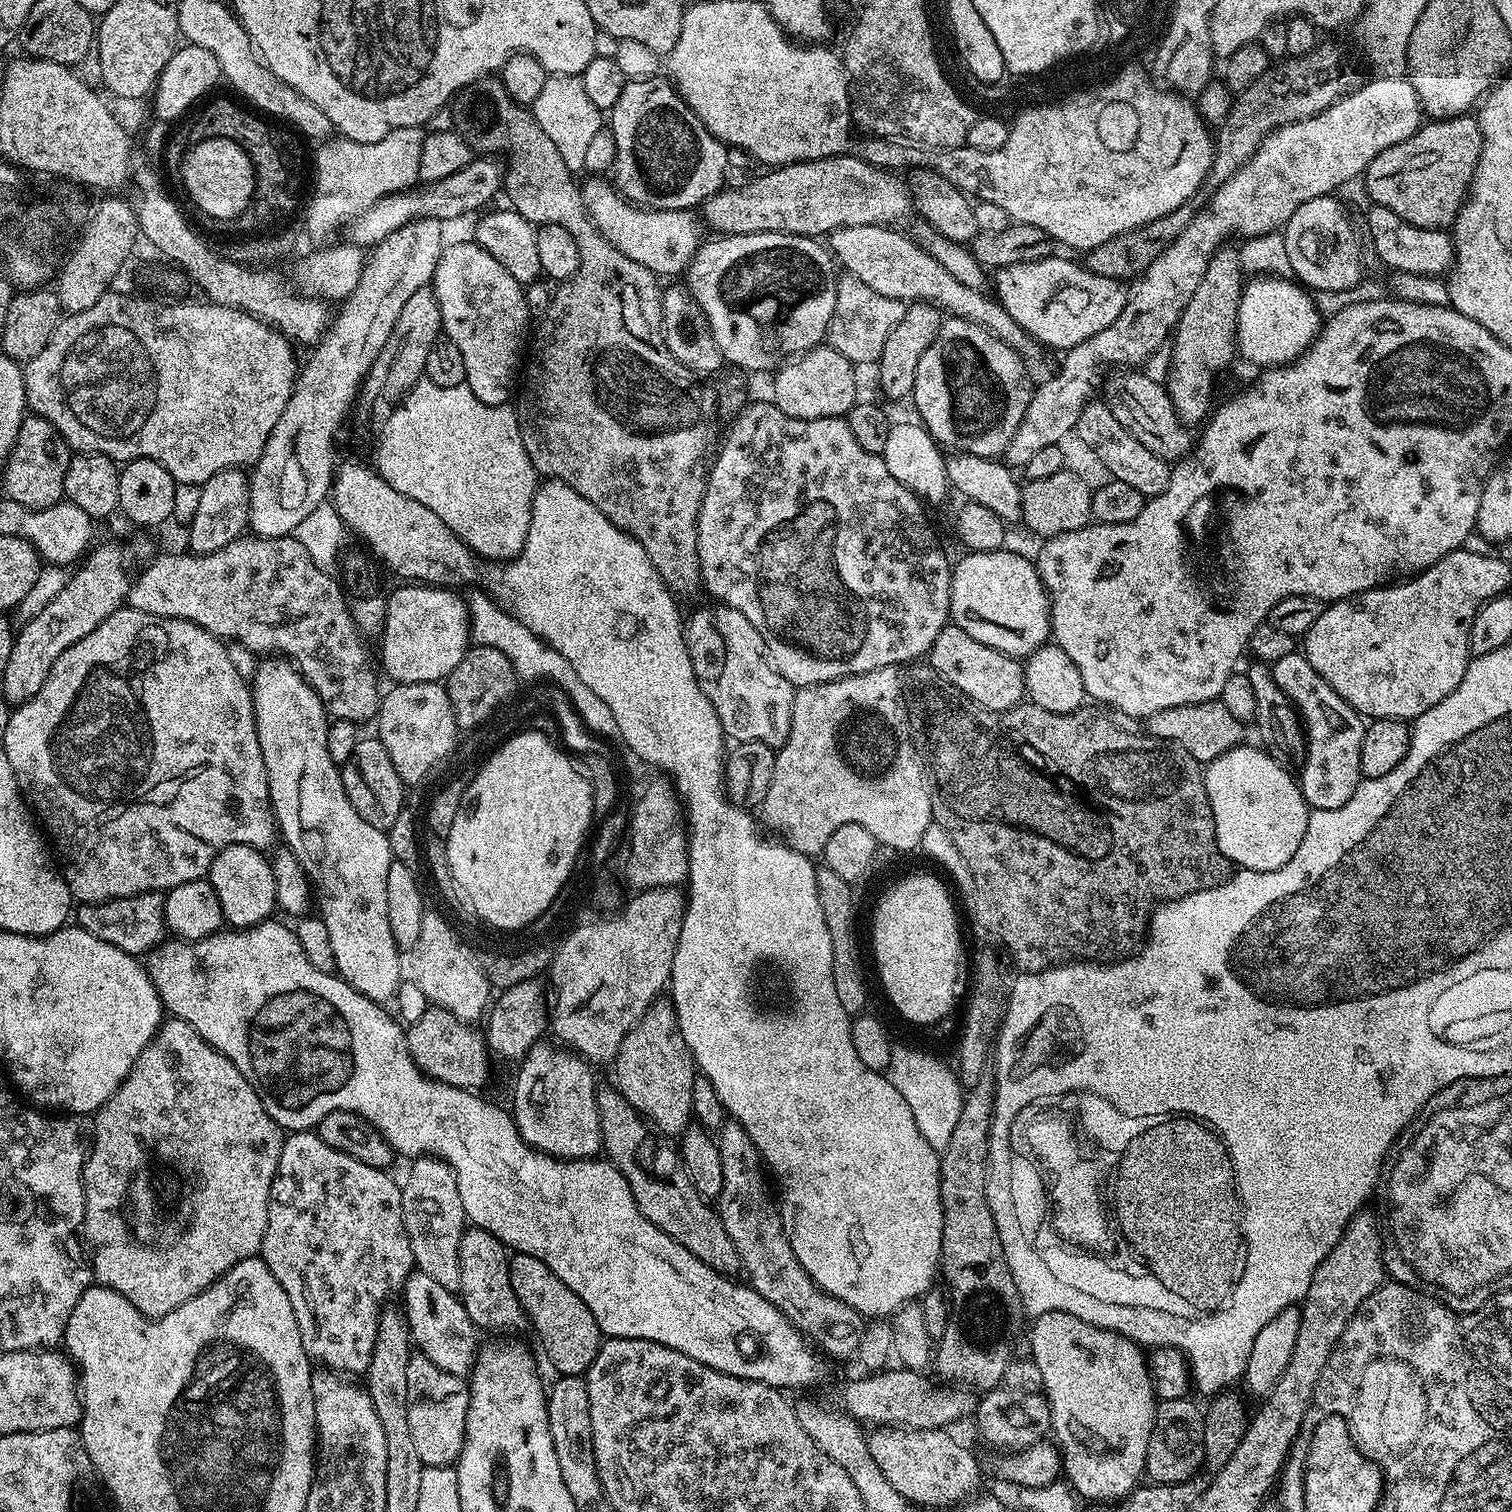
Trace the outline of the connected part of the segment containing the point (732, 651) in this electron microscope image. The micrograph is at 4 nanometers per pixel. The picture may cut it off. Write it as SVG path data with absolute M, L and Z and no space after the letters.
M708 602L705 608L700 608L692 617L687 617L684 625L684 641L690 654L690 662L694 666L694 674L698 678L698 686L710 698L714 710L718 714L718 722L722 722L725 737L733 741L743 742L753 740L769 744L773 750L779 750L790 734L790 722L794 710L796 688L768 659L768 648L764 644L762 634L750 626L746 614L734 610L728 604Z

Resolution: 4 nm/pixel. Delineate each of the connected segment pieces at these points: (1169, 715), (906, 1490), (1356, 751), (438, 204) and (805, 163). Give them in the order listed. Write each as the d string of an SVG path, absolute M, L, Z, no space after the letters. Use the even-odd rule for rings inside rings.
M1218 698L1186 706L1170 706L1170 710L1158 710L1158 714L1146 717L1147 735L1175 744L1204 766L1232 748L1243 745L1246 740L1244 728L1245 721L1234 718Z
M876 1426L866 1437L870 1455L878 1462L886 1482L911 1505L952 1510L981 1491L980 1464L975 1454L944 1428Z
M1299 651L1286 654L1286 658L1278 658L1270 667L1272 681L1296 705L1300 719L1304 722L1306 751L1302 761L1304 769L1298 772L1298 781L1309 809L1334 810L1350 802L1362 779L1360 751L1365 721L1325 682L1322 674L1318 674L1318 670L1314 670L1314 666L1310 666L1310 662Z
M484 154L473 158L462 170L450 174L450 178L433 180L413 186L402 192L395 192L366 209L360 216L352 218L347 225L347 239L357 244L359 248L368 250L380 244L382 238L394 234L402 226L417 219L433 219L441 222L456 220L459 216L468 216L471 212L479 213L487 209L488 204L496 195L501 195L504 186L505 165L499 164L499 159ZM488 204L488 205L487 205ZM480 208L480 209L479 209Z
M856 154L827 156L821 160L803 160L797 164L786 164L765 171L765 176L756 176L737 188L731 186L715 192L702 205L702 220L714 228L718 234L745 236L759 232L790 234L791 236L827 237L835 228L846 226L870 226L887 224L900 226L900 223L914 212L912 190L903 175L895 171L880 168L876 164L867 164Z

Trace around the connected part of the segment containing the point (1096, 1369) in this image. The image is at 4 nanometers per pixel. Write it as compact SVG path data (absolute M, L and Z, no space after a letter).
M1047 1312L1041 1316L1035 1317L1030 1324L1030 1332L1032 1328L1032 1352L1030 1358L1038 1366L1038 1371L1042 1374L1042 1382L1044 1383L1042 1392L1050 1406L1050 1414L1052 1415L1051 1435L1054 1437L1054 1443L1060 1450L1060 1459L1062 1461L1062 1472L1067 1483L1073 1493L1081 1501L1096 1500L1097 1505L1111 1503L1122 1500L1129 1496L1134 1489L1141 1483L1140 1475L1145 1475L1146 1469L1146 1450L1150 1446L1150 1434L1154 1430L1154 1418L1156 1417L1157 1398L1156 1391L1152 1386L1152 1379L1148 1374L1148 1358L1145 1349L1139 1344L1135 1344L1130 1338L1126 1338L1117 1332L1111 1332L1105 1328L1094 1326L1090 1322L1082 1322L1082 1318L1074 1318L1074 1314L1066 1314L1065 1312Z

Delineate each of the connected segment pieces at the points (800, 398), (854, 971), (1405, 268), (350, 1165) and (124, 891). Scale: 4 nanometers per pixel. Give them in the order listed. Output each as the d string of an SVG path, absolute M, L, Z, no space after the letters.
M817 346L789 359L775 373L777 376L772 380L771 399L778 406L778 410L782 410L782 414L790 414L790 418L813 420L847 417L848 411L858 402L856 372L854 365L842 354L838 354L838 350Z
M820 866L816 869L816 881L818 882L818 898L822 902L822 914L826 917L826 930L830 930L830 942L834 946L834 980L838 989L838 999L842 1001L842 1010L850 1014L860 1014L865 1011L868 1004L868 988L864 985L864 968L856 964L860 956L856 953L856 936L852 933L852 923L856 920L856 904L852 901L853 885L839 874L834 874L834 870Z
M1373 203L1368 212L1368 236L1372 239L1372 248L1380 255L1382 263L1392 272L1405 272L1415 276L1440 278L1451 269L1456 255L1452 237L1447 231L1422 229L1410 222L1398 218L1393 210L1386 210L1380 204Z
M315 1131L294 1132L284 1137L284 1145L282 1146L282 1154L278 1158L278 1172L274 1174L274 1182L270 1186L270 1202L268 1203L268 1225L266 1226L266 1234L262 1238L262 1246L258 1253L260 1259L266 1262L266 1266L270 1266L270 1274L274 1274L274 1278L278 1278L278 1286L282 1286L282 1290L286 1290L286 1298L290 1298L290 1306L294 1306L294 1318L298 1318L298 1330L302 1334L302 1346L306 1350L308 1359L313 1362L325 1360L327 1367L332 1370L339 1370L341 1373L347 1374L349 1377L356 1378L356 1375L367 1373L370 1366L370 1358L374 1350L374 1342L376 1341L376 1331L378 1330L378 1318L386 1302L392 1295L403 1293L406 1278L414 1270L414 1254L410 1250L410 1238L406 1234L406 1226L402 1222L402 1194L400 1193L401 1185L396 1184L388 1177L389 1173L383 1168L375 1168L374 1166L366 1166L362 1162L358 1162L354 1158L350 1158L350 1154L342 1154L338 1150L334 1150L330 1146L326 1146L326 1142L322 1142L322 1138L316 1136Z
M125 606L110 614L106 622L62 653L58 662L54 662L42 690L13 711L10 726L6 726L6 734L2 737L2 746L6 750L6 758L10 758L10 766L14 766L20 793L50 840L52 835L51 843L58 860L60 855L62 875L72 892L73 901L105 904L107 900L143 892L163 893L174 886L182 886L182 882L205 879L208 867L226 846L249 844L251 848L268 850L278 840L276 817L272 814L272 802L268 798L266 762L262 762L262 746L258 746L252 690L249 681L235 672L225 645L221 637L210 634L189 620L155 616Z

